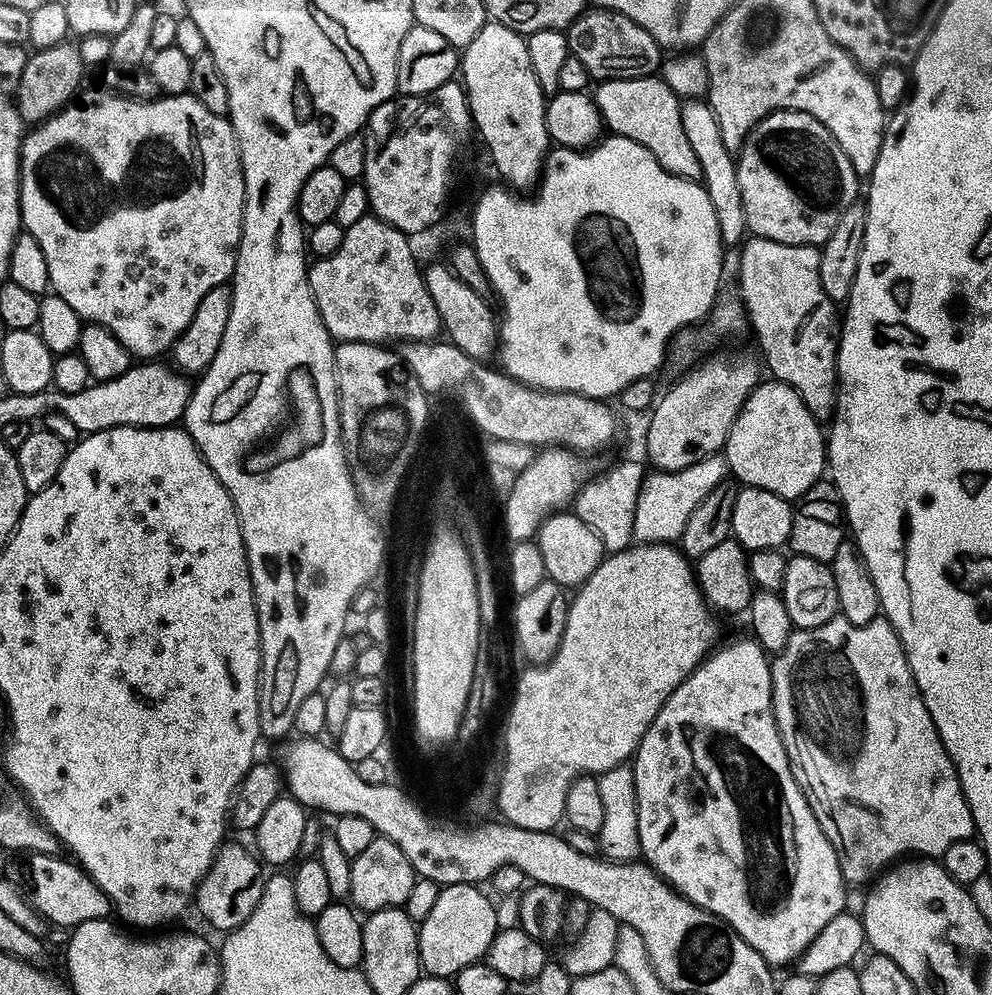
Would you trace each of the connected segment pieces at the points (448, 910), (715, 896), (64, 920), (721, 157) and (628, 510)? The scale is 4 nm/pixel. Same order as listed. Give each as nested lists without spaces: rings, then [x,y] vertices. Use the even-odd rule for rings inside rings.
[[[454,883],[447,884],[444,887],[441,887],[434,902],[434,906],[430,910],[430,914],[426,916],[424,920],[419,923],[419,956],[420,956],[420,965],[421,969],[430,976],[442,977],[444,979],[449,979],[455,977],[459,971],[464,969],[466,966],[477,963],[480,959],[483,959],[500,931],[499,924],[497,922],[497,912],[495,903],[491,901],[482,891],[484,891],[479,885],[468,884],[468,883]]]
[[[752,638],[722,644],[709,651],[704,661],[669,694],[635,750],[630,767],[636,791],[639,855],[663,875],[674,891],[685,896],[690,903],[697,904],[703,912],[713,912],[718,918],[725,920],[750,947],[762,954],[769,965],[788,964],[791,960],[793,963],[806,951],[810,942],[814,942],[822,926],[826,926],[826,922],[830,922],[830,918],[834,918],[839,912],[845,911],[846,881],[840,869],[838,854],[834,846],[830,846],[826,834],[822,834],[822,826],[818,826],[818,818],[814,818],[788,765],[788,755],[772,713],[772,666],[769,657]]]
[[[41,852],[31,853],[27,860],[28,892],[32,895],[32,904],[50,923],[71,930],[77,928],[82,922],[109,919],[108,895],[74,860],[70,858],[63,860],[60,854],[47,856]]]
[[[707,99],[684,100],[680,106],[682,114],[682,131],[690,141],[690,147],[698,157],[700,167],[700,180],[703,183],[706,194],[710,196],[710,202],[714,206],[714,218],[718,218],[718,230],[720,231],[721,245],[739,245],[745,239],[746,229],[744,227],[744,211],[742,210],[741,191],[738,190],[738,176],[736,174],[736,156],[730,150],[726,150],[726,142],[722,142],[722,130],[718,128],[718,118],[714,118],[714,110],[708,104]]]
[[[626,460],[596,478],[591,477],[573,501],[575,515],[599,534],[607,553],[620,552],[633,541],[634,509],[646,475],[645,465],[641,464],[636,460]]]

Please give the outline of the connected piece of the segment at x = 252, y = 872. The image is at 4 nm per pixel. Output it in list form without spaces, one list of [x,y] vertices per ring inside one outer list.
[[[225,843],[212,859],[212,867],[200,879],[200,885],[194,893],[195,907],[200,907],[204,920],[220,934],[233,932],[250,914],[254,914],[254,906],[258,906],[258,898],[262,898],[265,873],[260,873],[262,864],[251,851],[247,852],[240,844]]]

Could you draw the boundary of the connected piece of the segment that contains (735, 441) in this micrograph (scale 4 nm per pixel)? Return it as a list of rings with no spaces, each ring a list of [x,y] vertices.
[[[777,380],[761,381],[756,386],[742,410],[736,415],[735,421],[728,432],[727,442],[722,455],[728,462],[728,471],[737,476],[741,485],[761,487],[771,494],[780,495],[791,502],[799,501],[800,497],[821,480],[826,472],[826,436],[819,424],[807,410],[805,403],[790,386]]]

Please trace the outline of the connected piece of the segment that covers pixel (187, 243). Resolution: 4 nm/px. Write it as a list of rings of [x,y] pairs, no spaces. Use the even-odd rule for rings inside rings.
[[[117,94],[104,95],[106,96],[102,97],[101,100],[94,101],[93,104],[80,104],[77,108],[74,108],[75,106],[64,108],[56,115],[41,123],[37,123],[25,135],[24,144],[20,147],[20,218],[23,231],[27,235],[32,236],[34,242],[38,242],[38,246],[42,246],[42,254],[46,258],[46,270],[50,270],[48,282],[51,291],[55,295],[62,297],[79,314],[81,321],[102,326],[110,334],[114,334],[114,338],[118,338],[118,342],[126,348],[133,358],[148,362],[153,358],[163,357],[160,355],[163,352],[165,355],[171,349],[178,337],[186,330],[186,326],[190,326],[190,322],[194,318],[194,310],[198,310],[198,302],[202,302],[202,298],[206,298],[206,294],[210,294],[210,290],[214,290],[219,284],[228,284],[232,279],[233,272],[236,270],[236,251],[240,248],[240,235],[242,234],[242,222],[244,221],[244,171],[240,161],[240,143],[236,141],[231,120],[218,114],[210,114],[210,110],[206,110],[206,106],[202,106],[202,102],[198,102],[190,94],[182,96],[164,94],[155,100],[135,100],[128,96]]]

